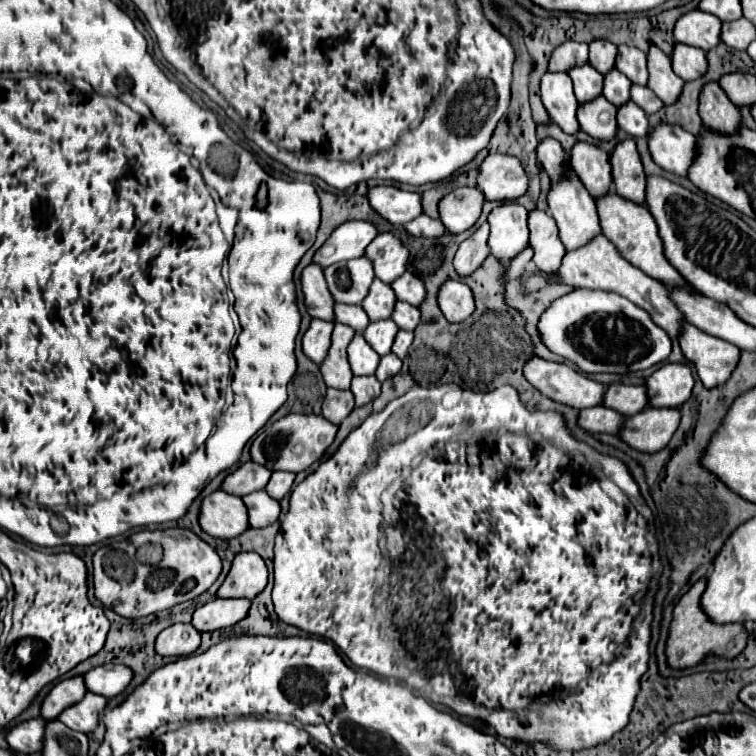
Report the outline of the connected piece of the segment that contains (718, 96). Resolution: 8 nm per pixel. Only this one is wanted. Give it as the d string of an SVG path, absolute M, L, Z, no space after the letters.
M707 83L703 87L699 97L699 115L709 131L735 135L741 129L739 107L735 107L731 99L727 99L719 83Z

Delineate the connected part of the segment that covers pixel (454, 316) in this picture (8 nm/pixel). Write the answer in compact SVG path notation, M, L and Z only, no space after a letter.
M447 281L439 291L439 307L451 323L465 321L473 311L473 291L461 281Z

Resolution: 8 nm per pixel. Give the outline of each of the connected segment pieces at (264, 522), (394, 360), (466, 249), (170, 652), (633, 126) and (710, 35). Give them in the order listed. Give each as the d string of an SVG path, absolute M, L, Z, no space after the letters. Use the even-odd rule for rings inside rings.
M265 489L255 491L243 497L247 509L249 509L249 525L251 527L267 527L275 523L281 515L281 503L271 499Z
M387 353L385 357L381 357L381 363L379 363L375 375L377 375L379 381L385 381L385 379L389 379L391 375L397 375L397 373L401 371L401 365L403 365L403 363L401 363L401 359L399 359L395 353Z
M483 223L469 239L465 239L453 259L453 267L461 277L471 275L477 271L483 261L489 257L489 247L487 247L487 237L489 237L489 223Z
M175 623L159 633L155 651L159 655L167 655L167 657L185 657L185 655L195 653L199 649L199 645L201 645L201 633L195 631L195 627ZM183 631L189 633L187 639L183 639Z
M627 103L627 105L619 107L617 121L619 121L619 127L627 133L633 133L633 137L647 137L649 135L647 115L635 103Z
M695 9L695 11L685 13L677 21L673 35L677 43L685 43L691 47L699 47L703 51L711 51L711 47L717 47L721 43L719 31L721 31L721 21L715 15Z

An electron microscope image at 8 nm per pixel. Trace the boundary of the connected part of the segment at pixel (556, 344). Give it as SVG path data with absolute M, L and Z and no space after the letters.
M575 289L551 303L551 307L541 315L539 331L543 343L557 355L569 359L585 373L619 373L623 375L623 367L627 371L641 371L655 363L661 363L671 353L669 335L657 327L649 313L627 301L625 297L609 291L591 291L591 289Z

